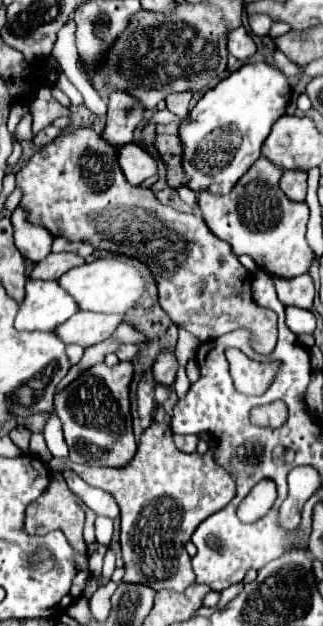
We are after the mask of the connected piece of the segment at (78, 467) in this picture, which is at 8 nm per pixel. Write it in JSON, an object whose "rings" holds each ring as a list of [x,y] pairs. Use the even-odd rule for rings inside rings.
{"rings":[[[152,424],[150,428],[144,430],[140,436],[138,452],[132,458],[130,464],[124,468],[92,468],[92,466],[82,466],[82,464],[72,464],[70,468],[90,486],[100,488],[110,492],[116,502],[120,504],[120,518],[122,518],[122,558],[124,558],[124,578],[122,582],[132,582],[132,584],[144,584],[154,590],[160,588],[172,588],[172,590],[184,590],[186,584],[194,584],[194,572],[190,564],[190,556],[184,548],[184,544],[190,540],[194,528],[208,518],[210,514],[218,512],[224,508],[234,494],[234,482],[228,476],[224,468],[220,468],[214,462],[214,452],[208,450],[204,456],[200,454],[184,454],[174,446],[172,440],[172,430],[168,424]]]}

